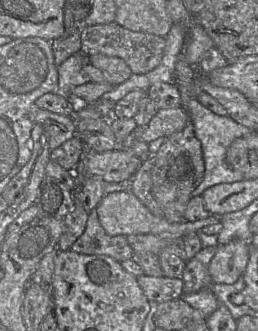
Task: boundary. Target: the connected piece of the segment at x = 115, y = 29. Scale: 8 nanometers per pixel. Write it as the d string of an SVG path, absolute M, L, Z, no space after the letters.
M113 22L87 26L82 33L81 52L87 57L101 54L120 58L129 66L133 75L142 75L152 71L160 64L165 46L165 37L143 32L133 32Z

